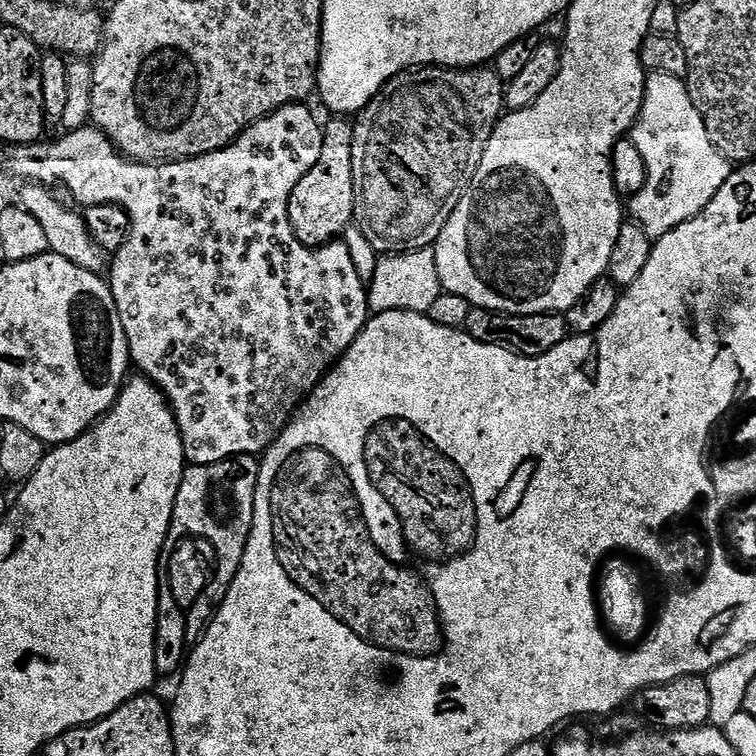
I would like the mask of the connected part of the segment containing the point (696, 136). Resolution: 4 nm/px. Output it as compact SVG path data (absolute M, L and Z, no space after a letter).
M647 73L644 81L644 105L640 111L640 119L632 125L630 138L634 146L638 146L648 167L646 186L642 186L637 196L631 197L630 216L635 223L642 226L642 230L646 230L646 234L654 242L670 234L670 230L702 214L706 206L710 206L714 194L722 190L724 183L733 174L733 161L726 159L716 149L714 142L710 142L710 134L706 134L706 122L702 122L702 114L698 114L698 106L694 106L690 98L687 83L670 74Z

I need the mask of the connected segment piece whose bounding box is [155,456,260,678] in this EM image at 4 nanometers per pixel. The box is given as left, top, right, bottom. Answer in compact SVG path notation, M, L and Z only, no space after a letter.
M235 456L232 460L223 460L210 466L185 467L184 477L176 499L174 532L180 538L199 538L214 546L216 566L212 580L198 598L196 605L187 609L188 625L184 628L185 613L176 607L169 592L159 596L158 614L155 626L155 670L157 677L164 678L176 673L186 660L184 632L192 642L203 636L208 624L216 616L216 609L226 598L230 582L242 566L246 546L250 542L250 530L254 526L254 498L258 486L260 460L256 456Z

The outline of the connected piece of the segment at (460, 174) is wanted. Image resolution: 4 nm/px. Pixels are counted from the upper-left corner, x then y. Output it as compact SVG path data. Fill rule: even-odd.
M420 66L411 72L401 72L393 80L387 81L383 92L364 109L355 125L356 137L352 147L354 162L354 198L356 199L355 227L366 234L370 246L378 254L403 254L416 252L421 248L431 248L442 234L446 222L450 222L450 214L458 206L464 193L472 187L472 179L476 177L478 166L482 166L482 154L486 154L486 146L496 129L496 123L506 112L506 84L499 74L488 66Z

